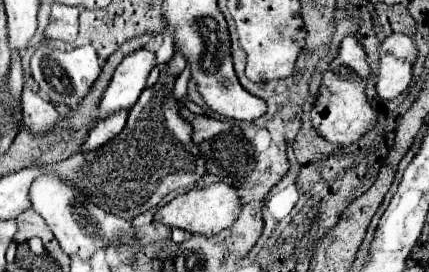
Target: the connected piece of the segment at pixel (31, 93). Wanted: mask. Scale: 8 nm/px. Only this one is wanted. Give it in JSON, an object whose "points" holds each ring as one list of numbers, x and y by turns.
{"points":[[24,87,22,91,22,111,24,111,24,125,30,127,32,133,36,135,44,135,50,129,54,129,54,125,60,119,54,105,40,99,40,95,30,87]]}

